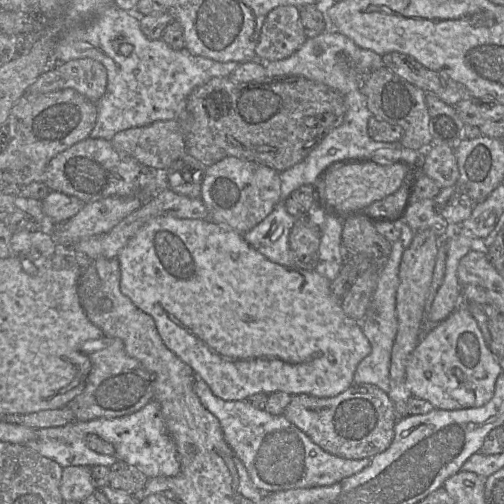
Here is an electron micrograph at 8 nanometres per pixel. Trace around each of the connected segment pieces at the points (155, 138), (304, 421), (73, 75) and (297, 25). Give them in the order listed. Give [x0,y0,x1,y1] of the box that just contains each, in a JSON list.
[[113,120,186,171],[283,383,397,460],[26,58,106,103],[255,5,306,63]]

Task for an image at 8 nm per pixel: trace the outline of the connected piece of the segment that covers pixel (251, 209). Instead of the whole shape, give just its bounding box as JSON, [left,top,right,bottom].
[201,156,281,235]

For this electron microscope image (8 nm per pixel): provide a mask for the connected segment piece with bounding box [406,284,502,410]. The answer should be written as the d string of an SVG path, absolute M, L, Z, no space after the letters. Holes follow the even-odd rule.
M472 284L464 286L461 302L446 320L427 330L406 365L406 386L413 397L429 401L437 409L458 410L483 406L493 397L496 380L502 372L477 321L469 312L467 302L487 304L485 289ZM465 382L473 383L474 395L463 387Z

